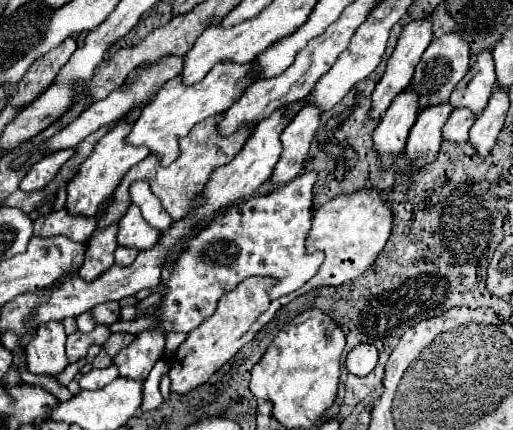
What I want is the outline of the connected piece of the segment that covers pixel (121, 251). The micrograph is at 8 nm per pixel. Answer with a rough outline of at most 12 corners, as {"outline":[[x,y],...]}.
{"outline":[[117,247],[115,263],[127,267],[139,255],[135,247]]}

